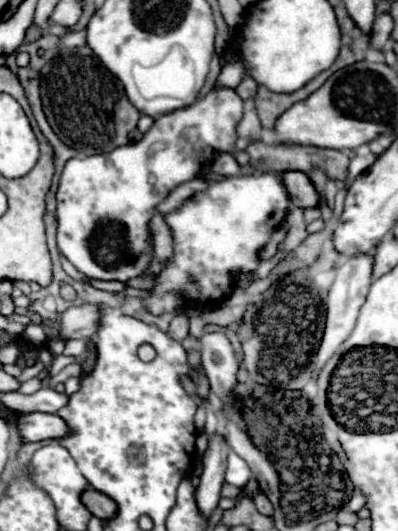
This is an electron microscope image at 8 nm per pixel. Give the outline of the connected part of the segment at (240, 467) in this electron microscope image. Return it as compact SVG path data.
M229 452L229 466L225 472L225 480L233 486L243 488L251 478L251 470L245 464L245 460L241 460L241 456L237 456L235 452Z

